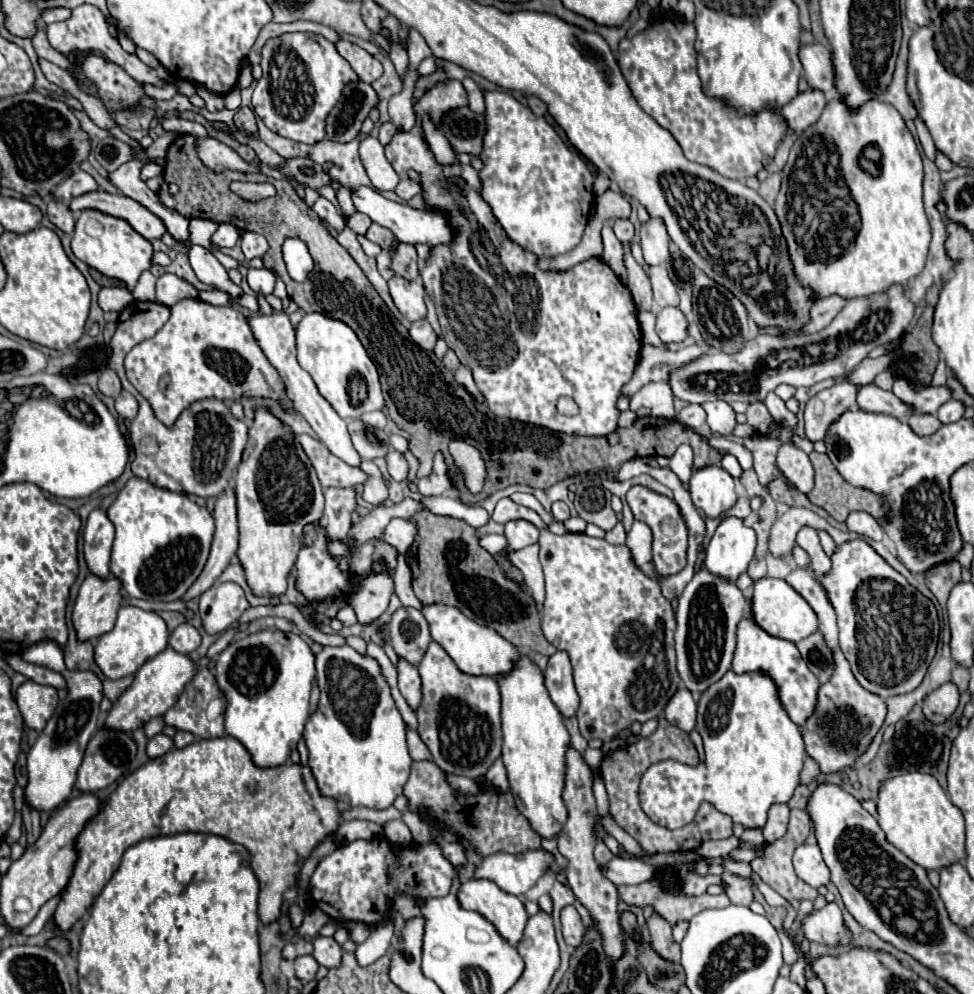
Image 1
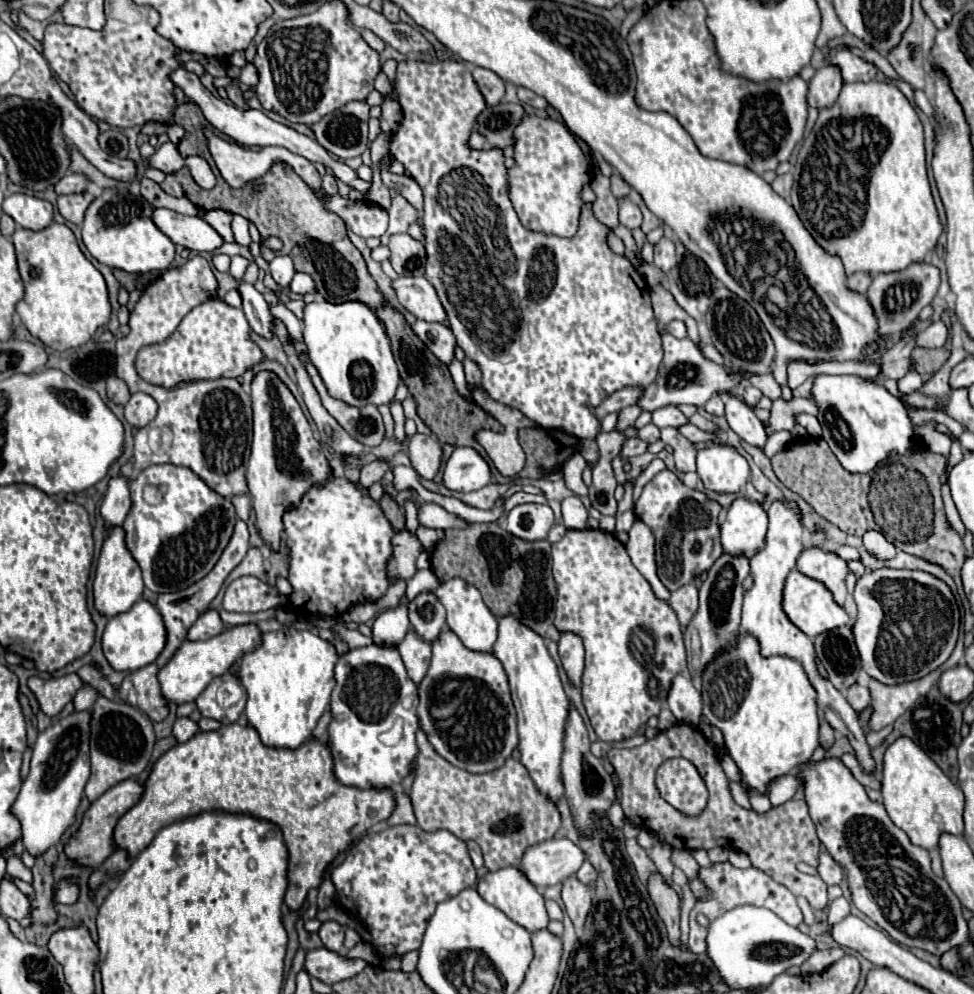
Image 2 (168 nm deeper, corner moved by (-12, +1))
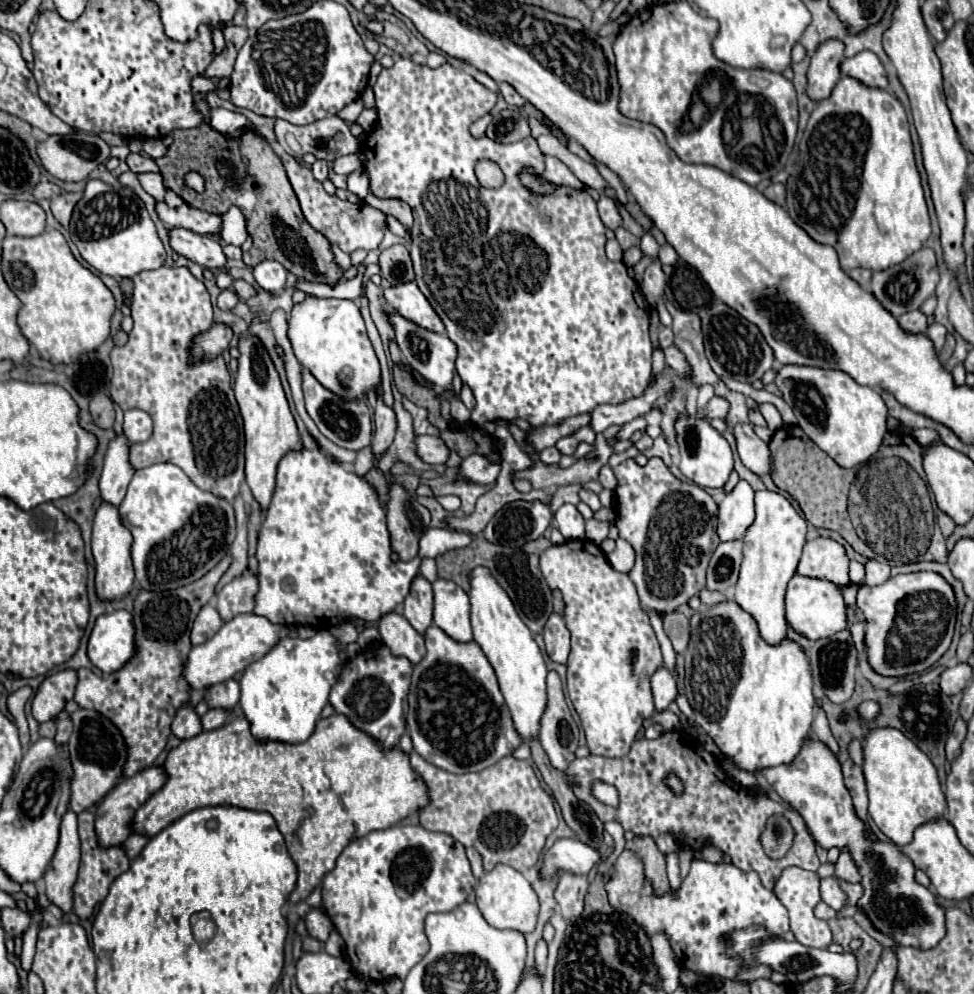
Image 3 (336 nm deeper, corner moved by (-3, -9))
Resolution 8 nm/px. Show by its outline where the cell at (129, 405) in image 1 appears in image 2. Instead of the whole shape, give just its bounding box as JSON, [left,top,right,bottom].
[124,392,158,428]

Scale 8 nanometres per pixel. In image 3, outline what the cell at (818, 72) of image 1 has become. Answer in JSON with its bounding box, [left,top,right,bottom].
[841,50,889,88]

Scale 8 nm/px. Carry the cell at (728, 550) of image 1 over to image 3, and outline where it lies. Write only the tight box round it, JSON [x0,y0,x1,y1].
[717,480,753,542]

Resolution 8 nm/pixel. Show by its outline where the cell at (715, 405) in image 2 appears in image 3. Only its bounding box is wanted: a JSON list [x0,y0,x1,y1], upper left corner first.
[705,396,729,418]

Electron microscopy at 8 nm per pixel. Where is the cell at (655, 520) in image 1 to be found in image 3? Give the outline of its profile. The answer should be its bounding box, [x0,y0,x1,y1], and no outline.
[613,458,717,614]

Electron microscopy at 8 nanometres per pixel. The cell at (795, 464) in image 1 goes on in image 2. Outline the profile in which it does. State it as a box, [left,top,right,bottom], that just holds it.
[706,284,780,400]

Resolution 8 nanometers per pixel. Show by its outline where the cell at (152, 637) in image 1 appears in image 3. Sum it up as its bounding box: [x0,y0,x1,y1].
[87,610,135,674]

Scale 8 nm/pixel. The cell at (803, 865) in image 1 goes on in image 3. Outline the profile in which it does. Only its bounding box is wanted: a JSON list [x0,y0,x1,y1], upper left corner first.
[821,876,847,910]

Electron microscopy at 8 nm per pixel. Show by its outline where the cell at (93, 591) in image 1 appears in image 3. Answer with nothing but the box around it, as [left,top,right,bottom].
[93,502,133,600]

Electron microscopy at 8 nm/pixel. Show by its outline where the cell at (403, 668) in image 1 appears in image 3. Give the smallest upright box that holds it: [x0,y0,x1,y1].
[379,612,425,664]

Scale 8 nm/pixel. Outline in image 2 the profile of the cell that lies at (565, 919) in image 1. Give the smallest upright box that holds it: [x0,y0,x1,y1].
[562,876,592,928]

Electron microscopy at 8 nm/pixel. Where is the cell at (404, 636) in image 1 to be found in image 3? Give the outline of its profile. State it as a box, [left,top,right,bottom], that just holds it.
[403,574,433,634]

